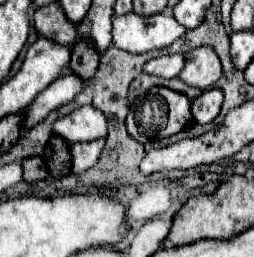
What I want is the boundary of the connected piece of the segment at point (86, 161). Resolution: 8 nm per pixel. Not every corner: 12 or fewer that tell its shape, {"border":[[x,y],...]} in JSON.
{"border":[[103,139],[73,143],[71,173],[93,167],[105,147]]}

